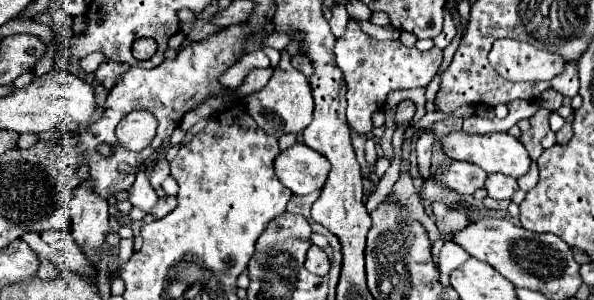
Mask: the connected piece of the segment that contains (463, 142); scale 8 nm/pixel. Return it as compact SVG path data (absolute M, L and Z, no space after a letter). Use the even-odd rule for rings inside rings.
M450 130L444 138L442 138L442 150L448 158L452 160L464 160L464 162L472 162L476 166L480 166L486 172L500 172L512 178L520 178L528 172L530 168L530 158L526 148L522 146L522 142L506 132L496 132L496 134L468 134L462 130Z

